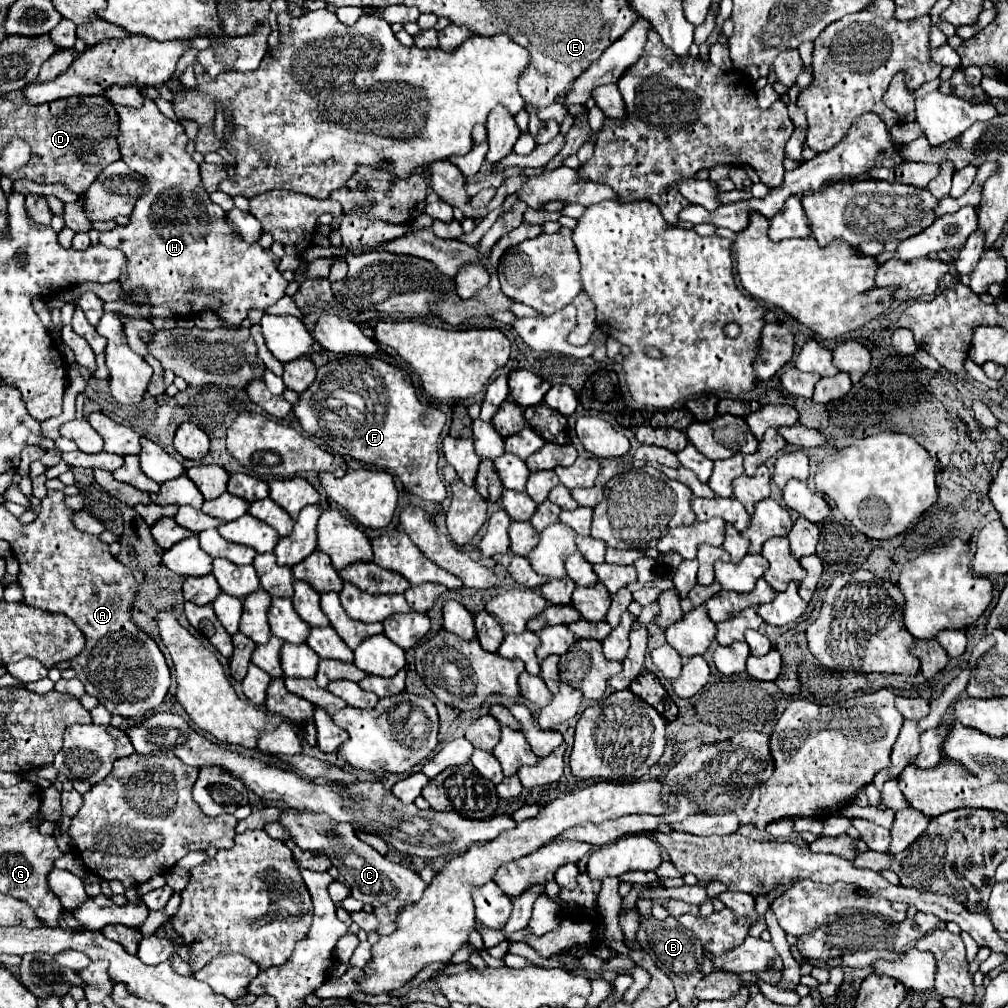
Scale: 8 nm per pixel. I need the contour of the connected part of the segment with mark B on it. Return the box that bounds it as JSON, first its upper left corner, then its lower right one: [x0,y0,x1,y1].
[637,916,703,1006]

